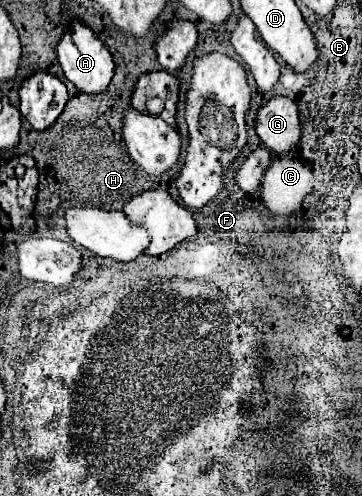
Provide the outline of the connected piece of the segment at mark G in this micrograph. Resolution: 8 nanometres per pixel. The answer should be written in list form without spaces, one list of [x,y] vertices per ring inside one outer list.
[[[285,96],[267,100],[255,116],[255,134],[277,154],[287,154],[297,146],[301,136],[297,104]]]

